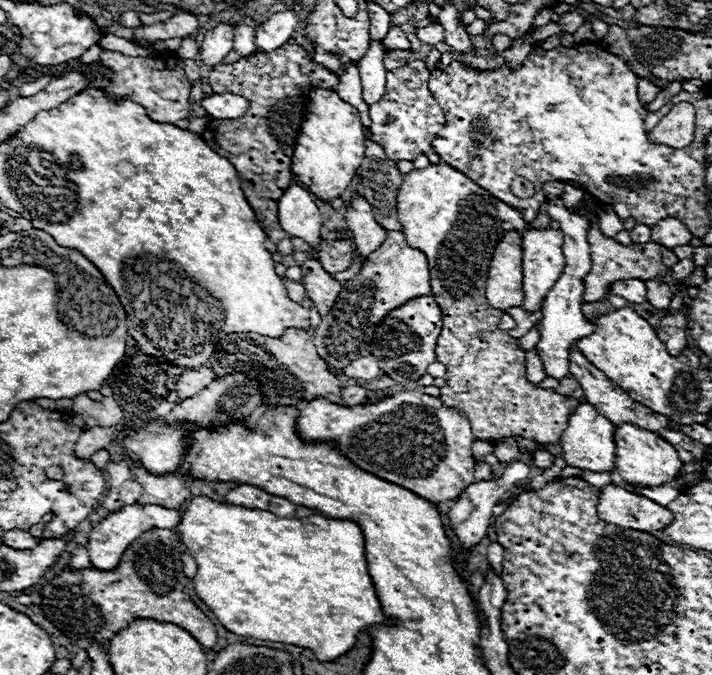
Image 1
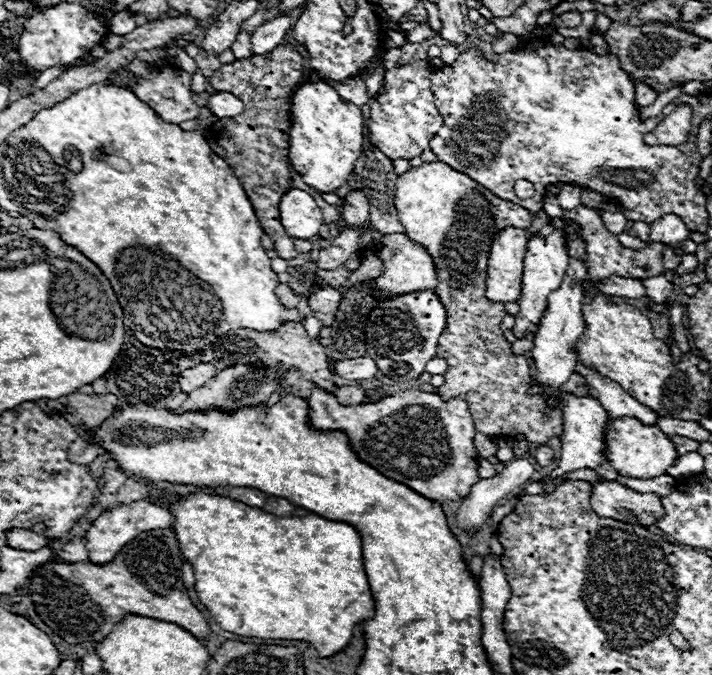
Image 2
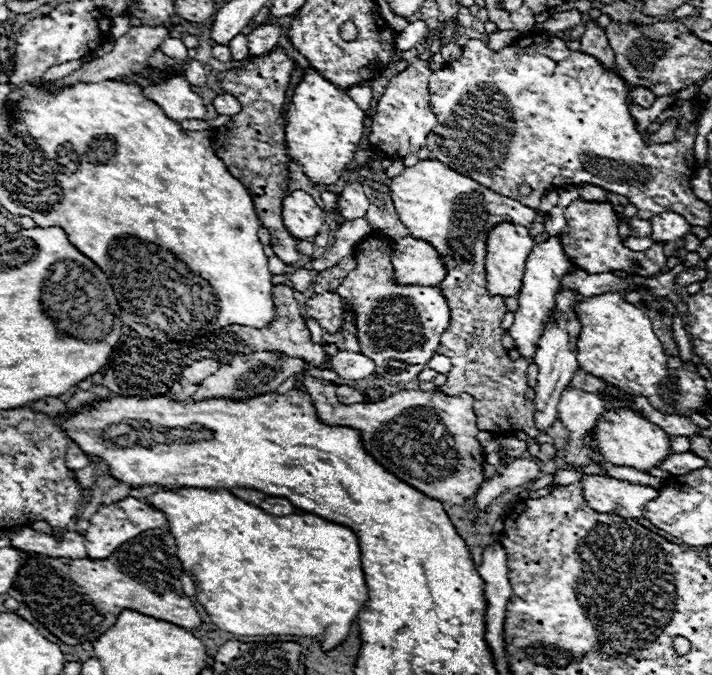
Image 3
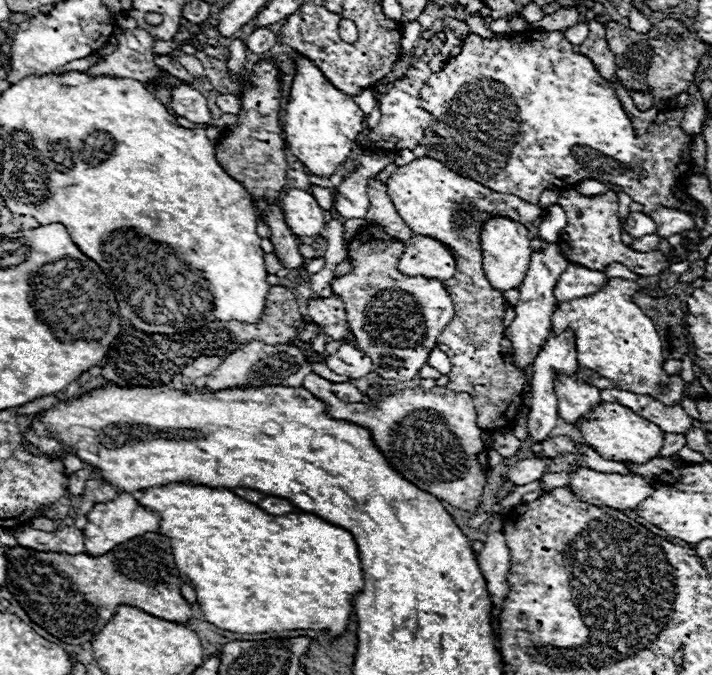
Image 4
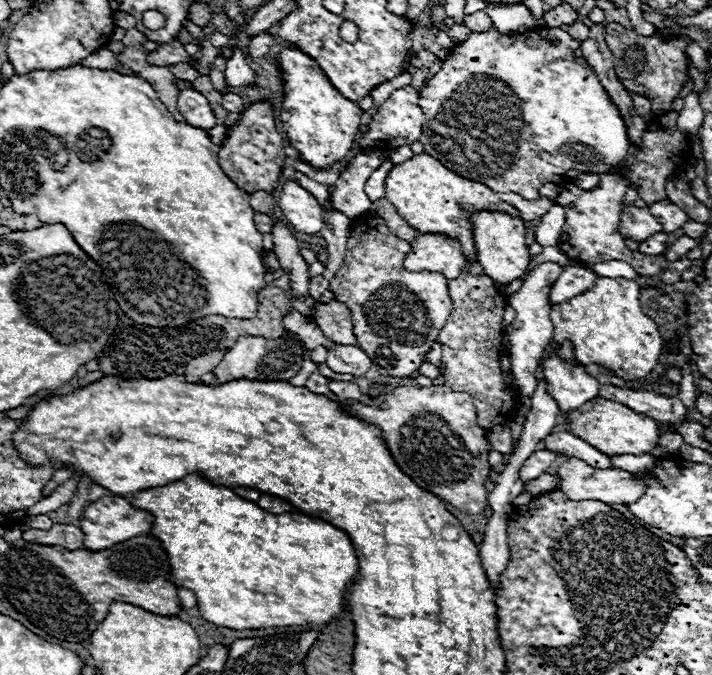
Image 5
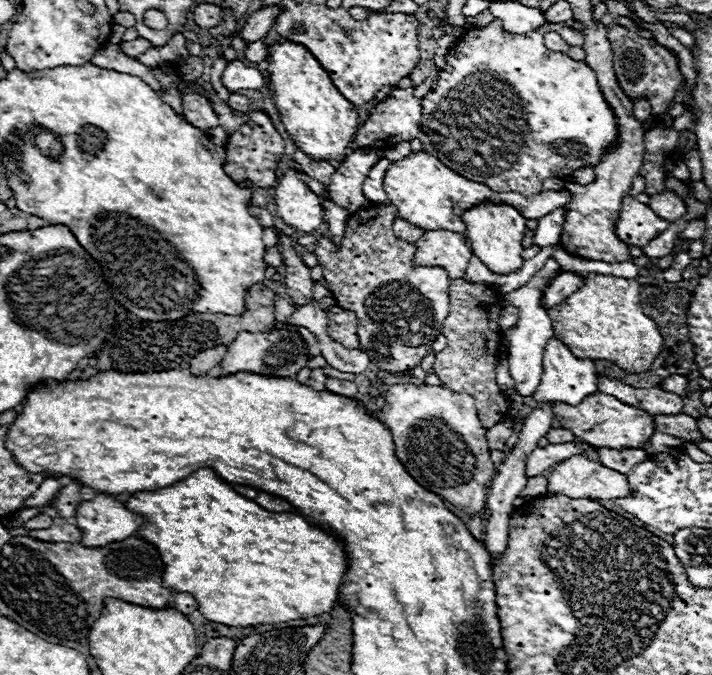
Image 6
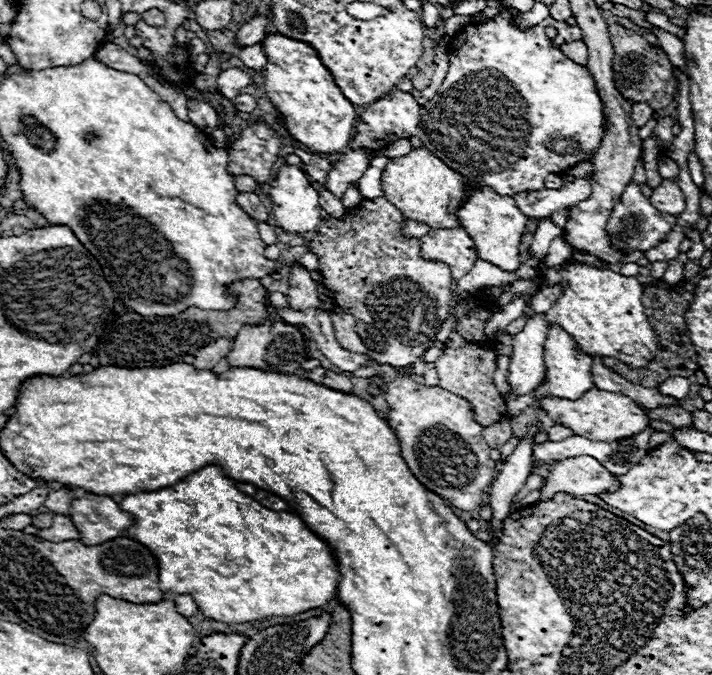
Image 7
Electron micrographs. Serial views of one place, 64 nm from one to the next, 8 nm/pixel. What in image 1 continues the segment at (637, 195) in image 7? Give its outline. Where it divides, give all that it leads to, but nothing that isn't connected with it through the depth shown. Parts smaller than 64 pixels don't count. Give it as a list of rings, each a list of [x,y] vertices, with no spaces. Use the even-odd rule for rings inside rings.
[[[636,224],[632,230],[630,230],[630,236],[636,244],[644,244],[644,242],[650,242],[650,226],[642,226],[642,224]]]

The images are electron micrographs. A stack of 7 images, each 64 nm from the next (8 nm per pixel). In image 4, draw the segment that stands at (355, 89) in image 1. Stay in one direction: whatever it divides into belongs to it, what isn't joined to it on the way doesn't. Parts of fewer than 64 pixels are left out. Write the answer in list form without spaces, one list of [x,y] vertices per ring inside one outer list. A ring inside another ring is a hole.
[[[364,90],[362,94],[358,94],[358,96],[356,96],[356,104],[358,104],[362,112],[364,112],[363,122],[365,125],[366,119],[377,105],[377,101],[374,100],[374,96],[372,96],[372,90]]]

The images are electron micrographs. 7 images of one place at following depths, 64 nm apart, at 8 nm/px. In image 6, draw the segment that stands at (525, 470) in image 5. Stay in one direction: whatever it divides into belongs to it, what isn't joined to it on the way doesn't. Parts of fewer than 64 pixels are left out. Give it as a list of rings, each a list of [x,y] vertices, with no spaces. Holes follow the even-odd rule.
[[[576,440],[576,442],[566,442],[566,444],[560,444],[560,446],[544,446],[544,448],[536,448],[530,458],[528,458],[528,468],[526,468],[526,474],[528,478],[532,476],[538,476],[542,474],[544,470],[556,466],[556,462],[560,460],[566,460],[570,456],[576,456],[576,454],[582,454],[584,450],[592,448],[588,442],[584,444],[584,440]]]

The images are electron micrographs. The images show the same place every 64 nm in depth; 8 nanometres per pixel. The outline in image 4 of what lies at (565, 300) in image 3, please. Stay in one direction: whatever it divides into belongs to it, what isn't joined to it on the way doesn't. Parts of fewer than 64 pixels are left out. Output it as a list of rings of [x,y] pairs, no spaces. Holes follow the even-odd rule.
[[[572,330],[560,334],[560,336],[550,336],[542,348],[542,352],[536,356],[534,366],[532,366],[532,402],[530,402],[530,414],[528,414],[528,440],[530,444],[542,442],[544,438],[550,436],[552,428],[558,422],[558,398],[554,394],[554,372],[566,372],[572,374],[578,370],[578,360],[576,360],[576,346],[574,346],[574,334]]]

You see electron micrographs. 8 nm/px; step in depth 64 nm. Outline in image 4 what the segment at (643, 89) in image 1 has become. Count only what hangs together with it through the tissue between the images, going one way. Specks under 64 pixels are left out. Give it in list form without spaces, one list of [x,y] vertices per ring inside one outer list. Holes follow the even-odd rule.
[[[630,90],[630,96],[632,96],[632,100],[634,100],[634,104],[636,104],[636,108],[638,110],[648,110],[648,108],[652,108],[652,96],[650,94],[644,94],[644,92],[632,92]]]

